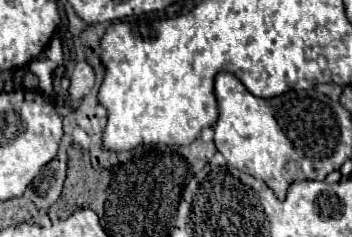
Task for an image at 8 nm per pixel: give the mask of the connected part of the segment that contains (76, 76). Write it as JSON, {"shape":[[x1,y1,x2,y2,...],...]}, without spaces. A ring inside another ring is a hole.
{"shape":[[77,62,73,76,71,76,71,84,69,84,69,94,73,98,83,98,95,84,95,72,87,62]]}

